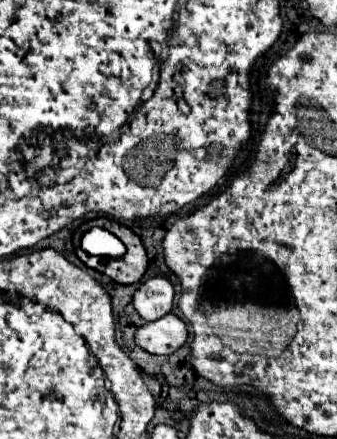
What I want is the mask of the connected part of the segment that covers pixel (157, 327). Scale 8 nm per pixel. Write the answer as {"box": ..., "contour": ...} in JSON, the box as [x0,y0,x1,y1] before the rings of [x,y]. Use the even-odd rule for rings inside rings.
{"box":[135,313,187,355],"contour":[[[169,313],[163,319],[145,323],[135,335],[135,343],[153,355],[171,355],[187,341],[187,325]]]}

